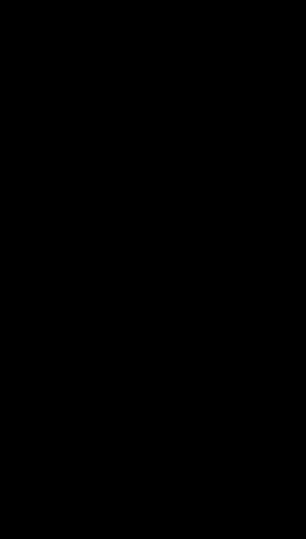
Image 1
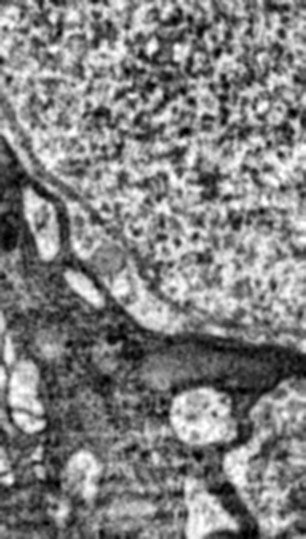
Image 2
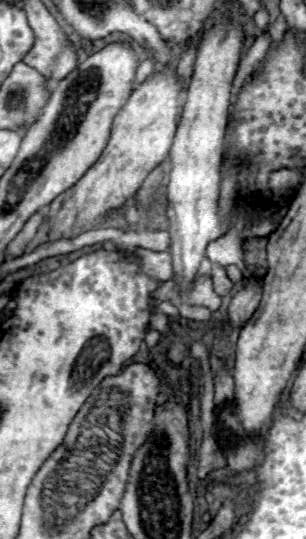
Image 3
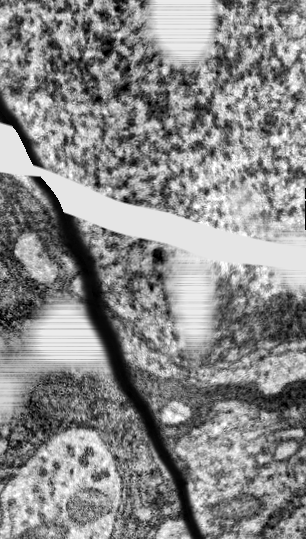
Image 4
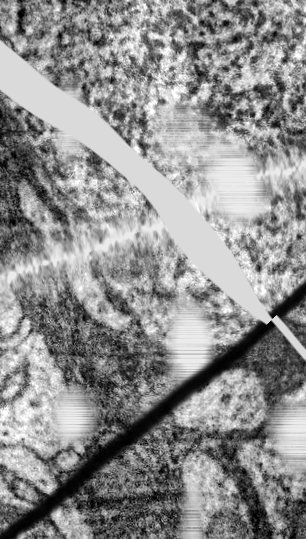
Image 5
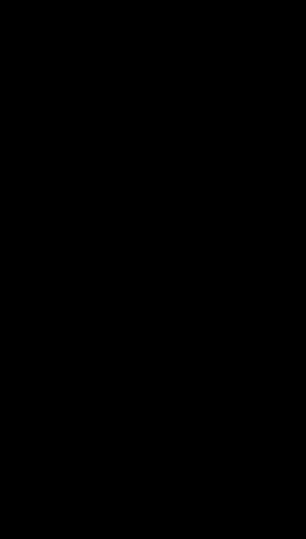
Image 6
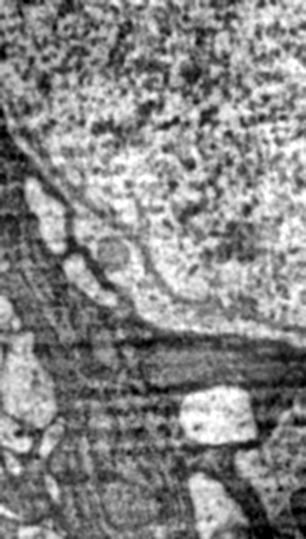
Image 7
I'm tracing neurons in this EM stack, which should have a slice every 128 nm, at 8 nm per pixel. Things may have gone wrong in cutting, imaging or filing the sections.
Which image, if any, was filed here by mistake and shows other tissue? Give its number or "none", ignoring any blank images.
3

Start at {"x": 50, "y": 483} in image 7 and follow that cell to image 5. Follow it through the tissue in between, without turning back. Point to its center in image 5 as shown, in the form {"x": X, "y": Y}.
{"x": 64, "y": 511}

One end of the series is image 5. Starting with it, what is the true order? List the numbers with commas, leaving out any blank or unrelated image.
5, 7, 2, 4

